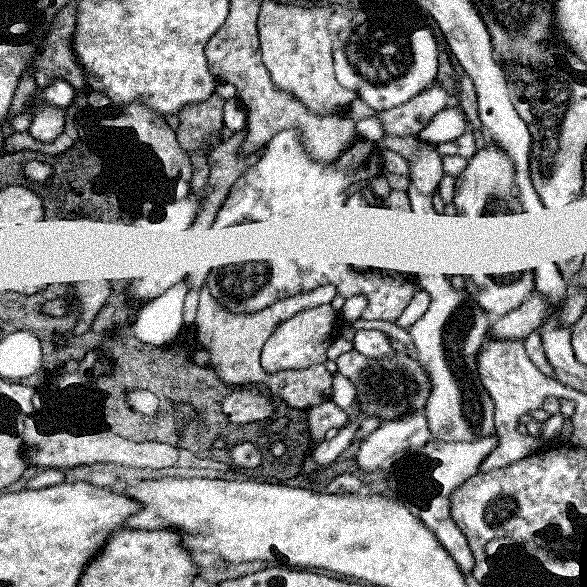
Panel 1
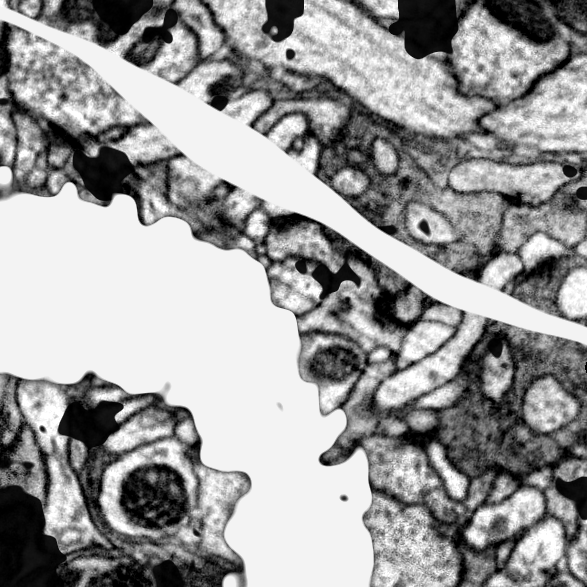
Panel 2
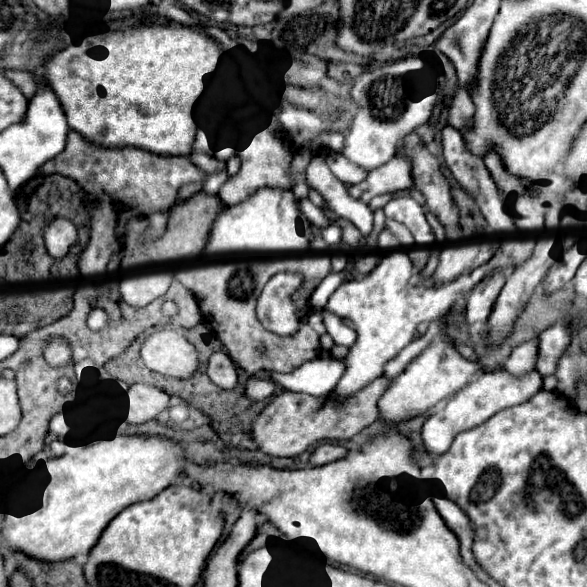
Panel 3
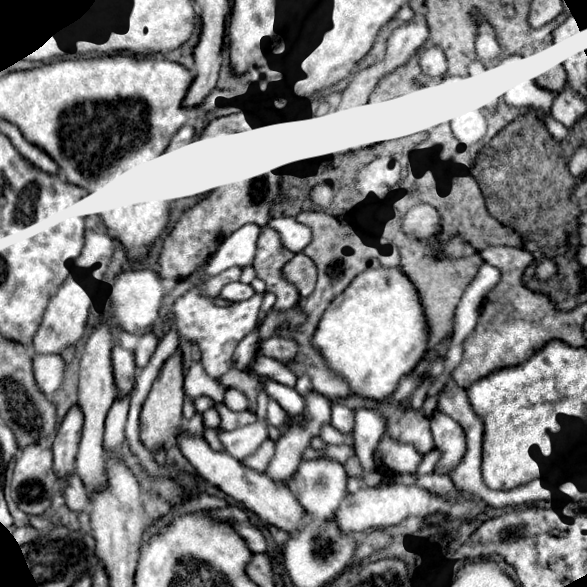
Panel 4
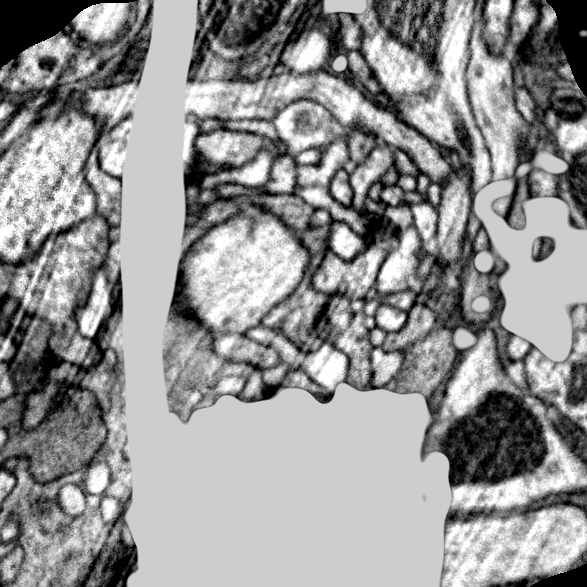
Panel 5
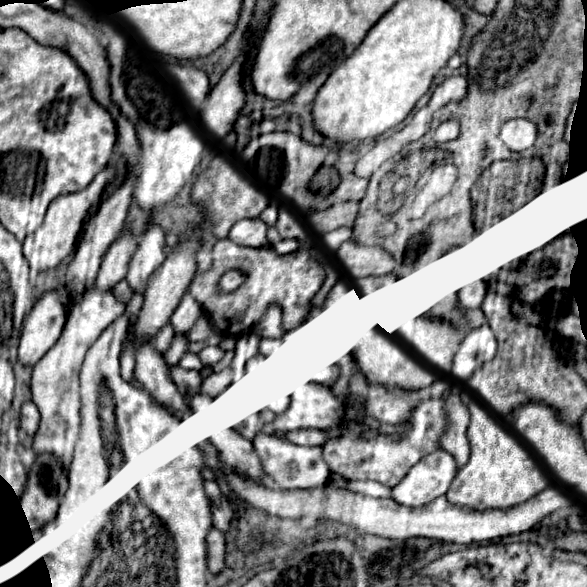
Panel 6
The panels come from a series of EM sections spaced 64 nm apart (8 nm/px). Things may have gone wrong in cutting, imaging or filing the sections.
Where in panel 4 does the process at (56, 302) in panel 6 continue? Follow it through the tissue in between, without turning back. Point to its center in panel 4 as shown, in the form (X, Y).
(65, 446)

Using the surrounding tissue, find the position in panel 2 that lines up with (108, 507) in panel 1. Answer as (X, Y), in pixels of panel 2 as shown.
(527, 124)

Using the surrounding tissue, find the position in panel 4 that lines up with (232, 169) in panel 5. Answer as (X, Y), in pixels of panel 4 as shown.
(395, 428)

